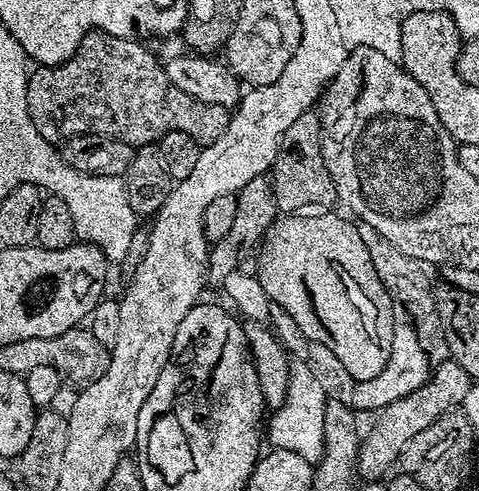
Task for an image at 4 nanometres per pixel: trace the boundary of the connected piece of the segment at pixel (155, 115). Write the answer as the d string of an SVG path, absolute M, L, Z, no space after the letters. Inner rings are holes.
M91 31L78 45L78 49L65 63L56 67L37 66L28 76L26 105L30 121L42 133L47 143L63 144L65 140L79 135L100 135L102 139L114 138L133 145L156 143L166 133L190 133L194 141L207 145L218 141L226 133L230 118L229 108L210 105L182 93L170 77L166 77L164 63L155 54L147 51L143 42L114 37L105 31Z

